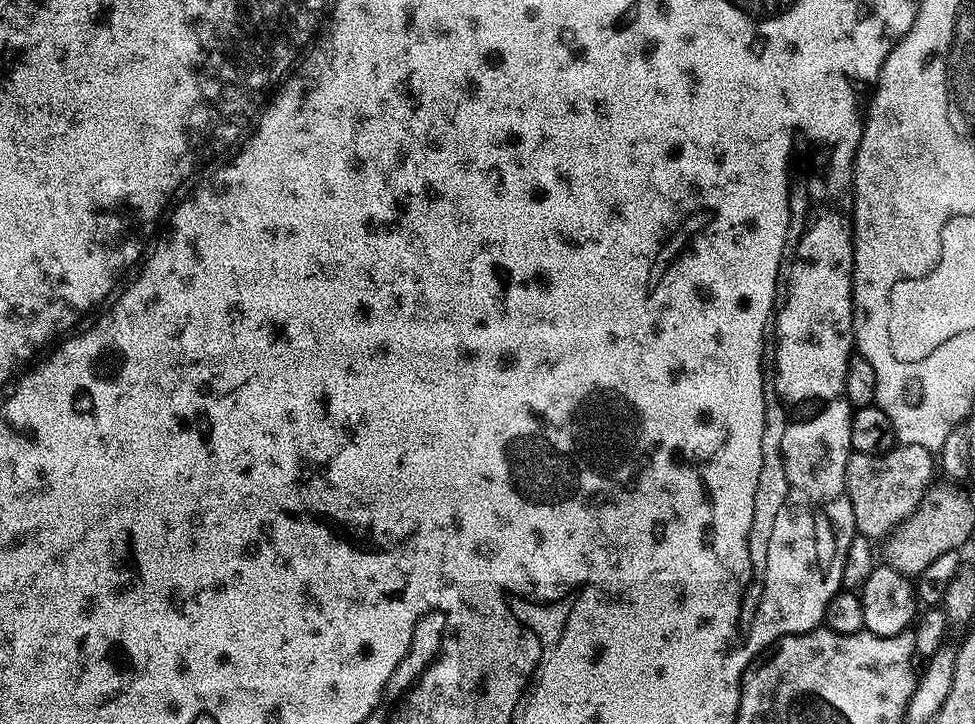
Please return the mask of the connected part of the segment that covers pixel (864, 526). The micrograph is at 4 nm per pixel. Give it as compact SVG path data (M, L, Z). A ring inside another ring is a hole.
M900 444L881 456L853 452L846 462L846 490L850 498L850 506L854 510L857 533L868 537L873 542L887 537L896 525L902 523L920 505L921 498L934 480L932 468L934 472L933 453L913 444Z

